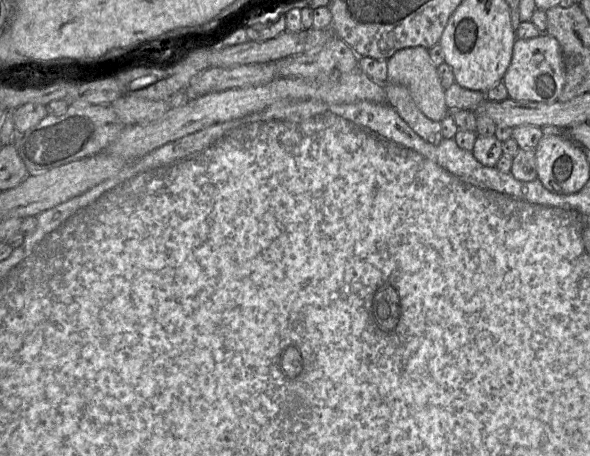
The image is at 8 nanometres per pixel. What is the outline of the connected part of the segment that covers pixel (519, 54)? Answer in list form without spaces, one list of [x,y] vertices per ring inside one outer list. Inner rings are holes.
[[[547,33],[528,39],[516,39],[513,46],[513,54],[502,82],[508,91],[508,98],[514,101],[534,101],[553,103],[557,101],[565,84],[564,62],[559,42]]]

